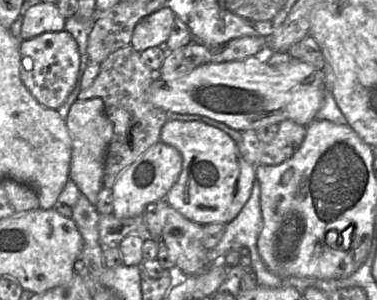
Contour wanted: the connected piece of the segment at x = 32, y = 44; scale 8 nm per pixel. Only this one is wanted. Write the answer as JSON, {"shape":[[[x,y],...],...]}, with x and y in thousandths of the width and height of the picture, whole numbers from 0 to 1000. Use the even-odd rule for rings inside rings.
{"shape":[[[175,100],[122,107],[53,133],[53,260],[64,287],[119,360],[154,367],[194,303],[212,223],[212,173],[191,113]]]}

